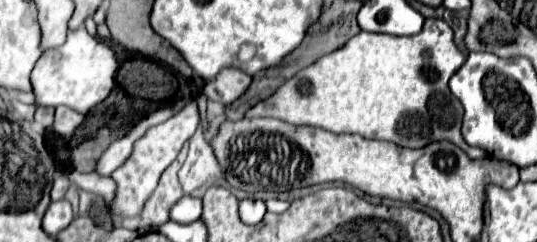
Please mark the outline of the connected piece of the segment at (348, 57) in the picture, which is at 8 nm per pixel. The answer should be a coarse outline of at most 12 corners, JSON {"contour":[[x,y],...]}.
{"contour":[[447,22],[361,30],[245,118],[405,148],[455,142]]}

